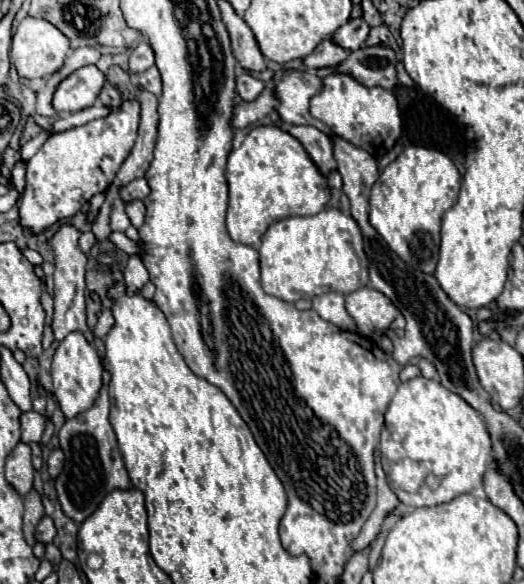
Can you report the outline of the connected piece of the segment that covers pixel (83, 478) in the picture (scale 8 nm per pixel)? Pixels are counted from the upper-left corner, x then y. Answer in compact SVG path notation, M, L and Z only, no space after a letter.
M109 372L103 374L103 388L93 408L67 420L59 430L61 450L65 452L65 468L55 478L55 490L57 490L57 498L61 502L63 512L77 524L85 522L109 492L117 488L121 490L131 488L131 480L127 476L123 456L119 454L119 448L117 448L115 432L109 424L107 384L109 384Z

